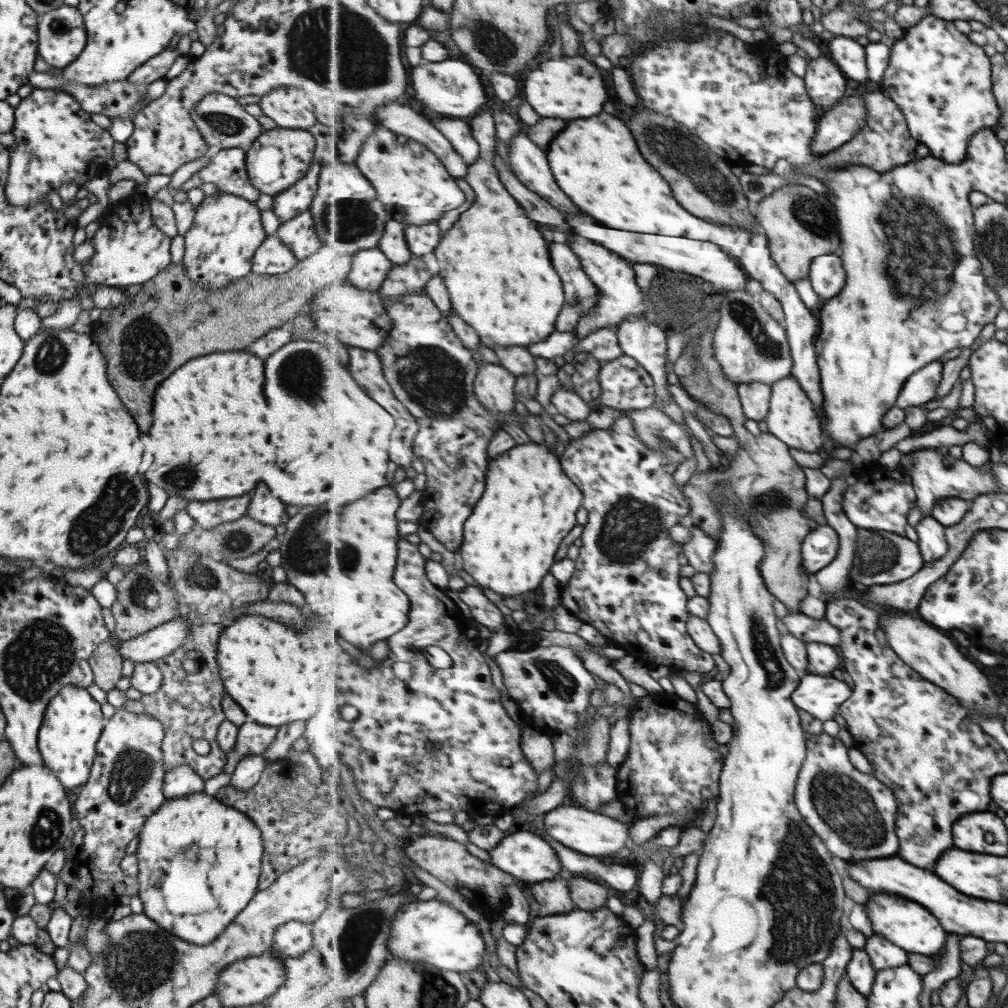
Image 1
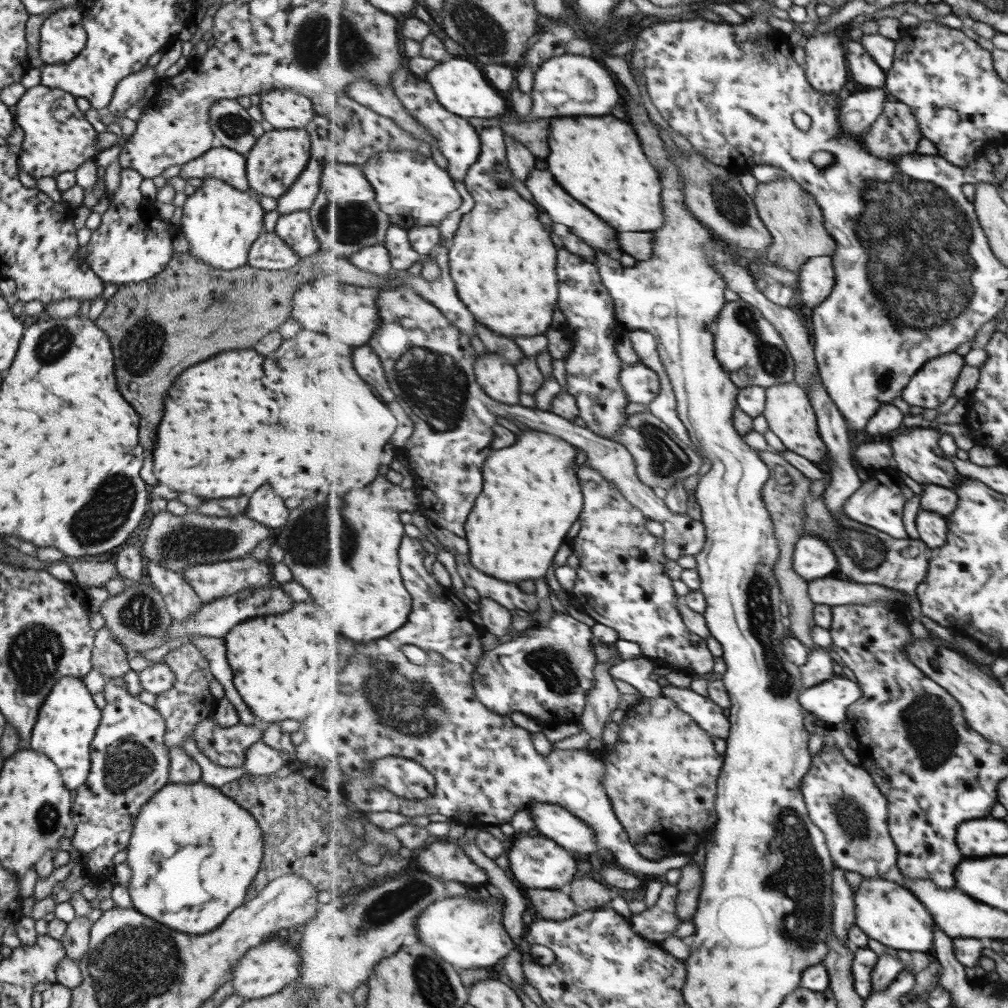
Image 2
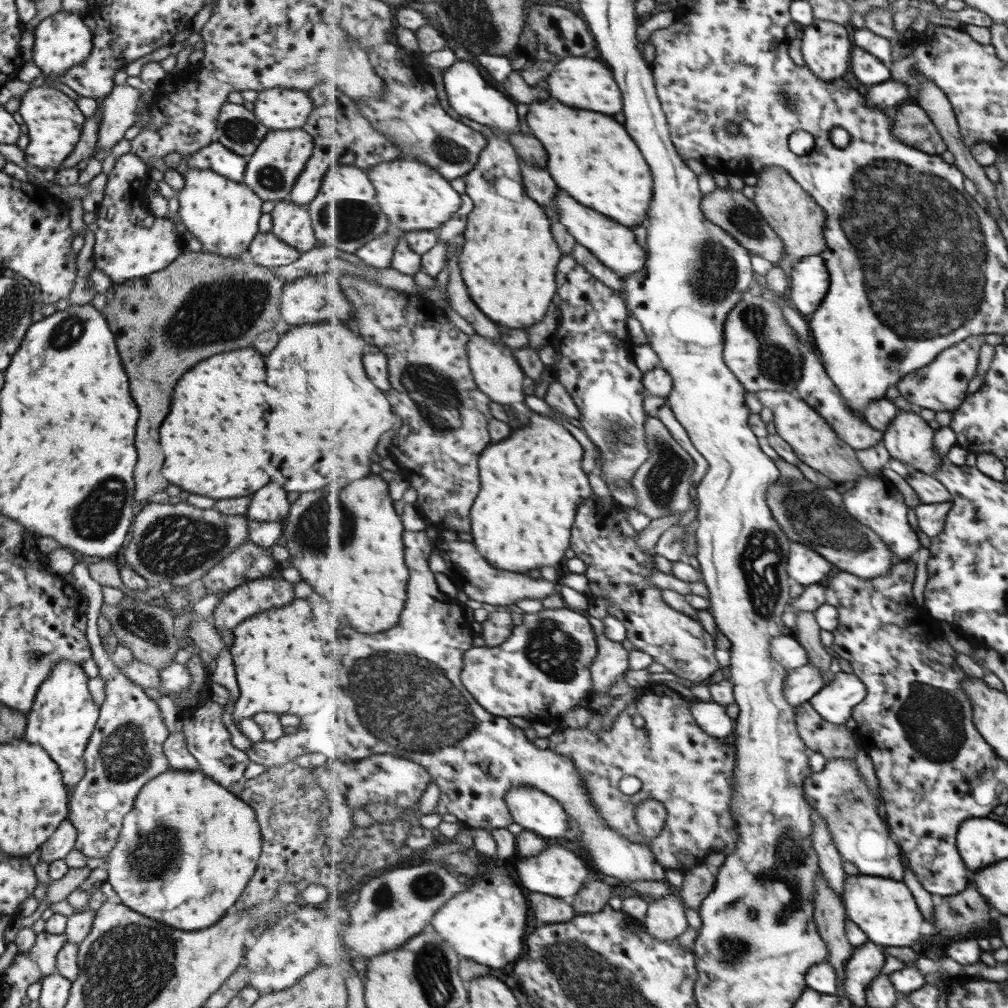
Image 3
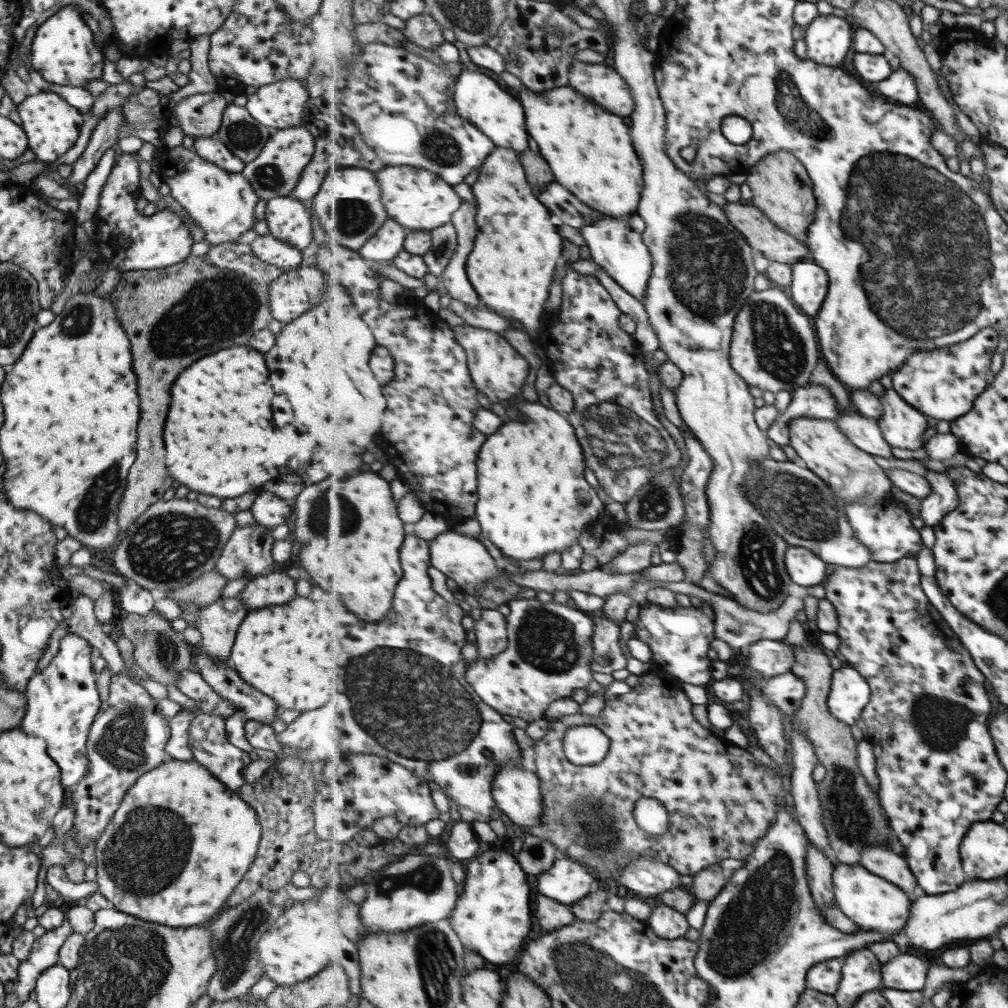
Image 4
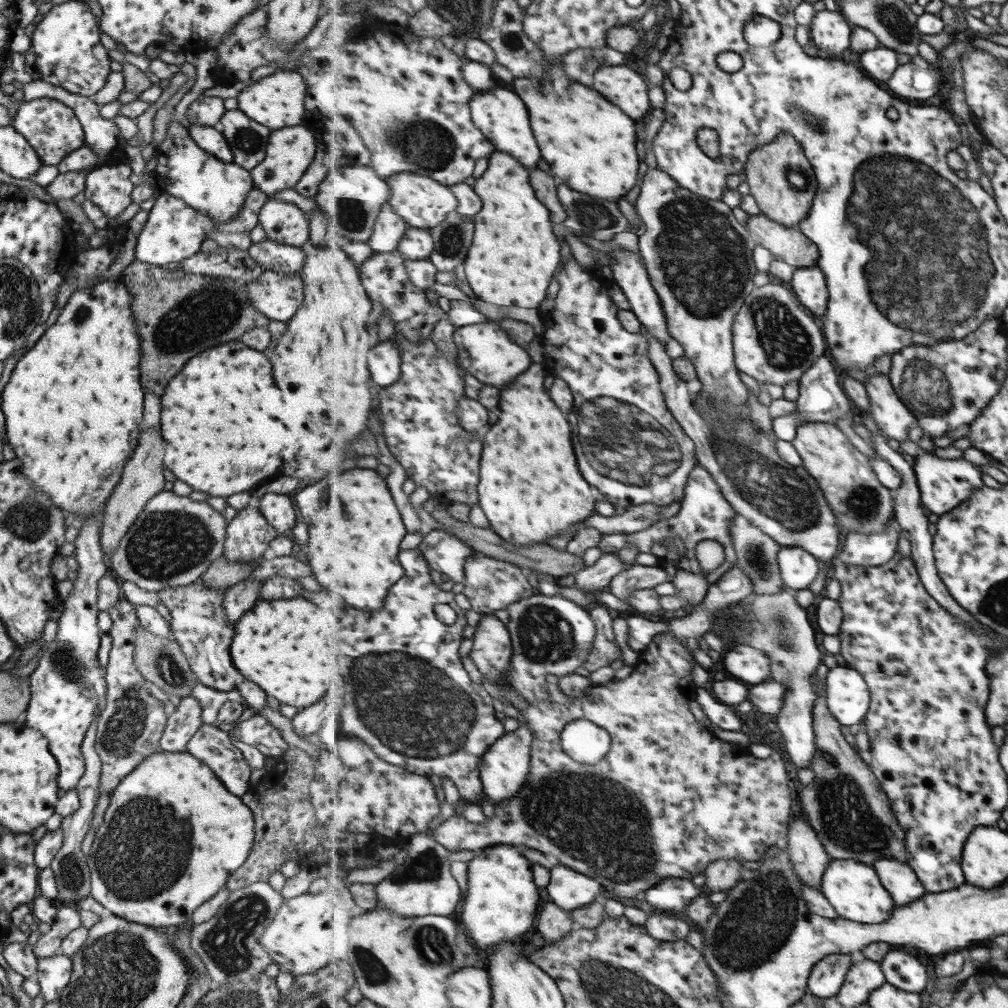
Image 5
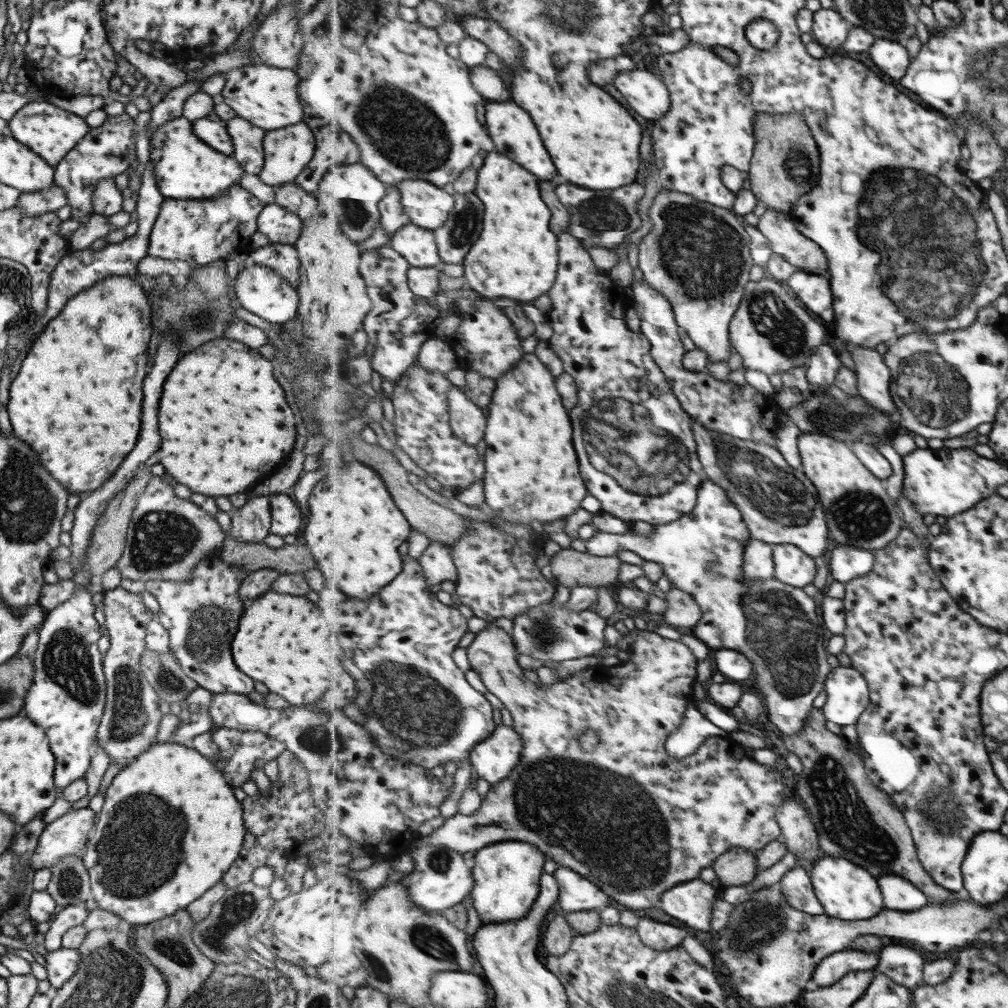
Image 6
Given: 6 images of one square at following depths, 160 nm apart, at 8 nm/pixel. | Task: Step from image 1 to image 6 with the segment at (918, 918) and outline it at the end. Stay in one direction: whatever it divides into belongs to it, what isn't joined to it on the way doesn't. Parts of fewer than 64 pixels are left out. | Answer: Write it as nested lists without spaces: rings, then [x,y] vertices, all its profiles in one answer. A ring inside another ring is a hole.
[[[825,854],[809,870],[817,898],[825,909],[826,917],[847,921],[860,921],[877,916],[885,904],[880,883],[869,870],[857,866],[848,858],[837,858]]]

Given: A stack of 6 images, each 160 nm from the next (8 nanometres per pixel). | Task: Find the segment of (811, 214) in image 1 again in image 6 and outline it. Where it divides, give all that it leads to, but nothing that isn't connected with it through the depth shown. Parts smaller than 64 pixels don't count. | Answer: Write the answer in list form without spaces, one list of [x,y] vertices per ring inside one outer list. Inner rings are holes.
[[[798,112],[790,113],[761,113],[756,118],[756,146],[754,159],[748,172],[752,192],[767,208],[773,208],[789,217],[790,210],[801,198],[805,198],[819,182],[821,174],[821,152],[817,139],[806,121]]]

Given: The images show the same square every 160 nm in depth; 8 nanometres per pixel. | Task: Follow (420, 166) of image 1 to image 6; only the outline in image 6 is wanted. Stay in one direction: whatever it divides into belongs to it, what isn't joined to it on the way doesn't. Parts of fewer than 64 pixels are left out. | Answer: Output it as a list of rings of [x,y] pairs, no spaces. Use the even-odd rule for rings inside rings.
[[[416,179],[405,180],[397,188],[402,194],[404,212],[412,224],[436,231],[449,221],[456,205],[450,189]]]

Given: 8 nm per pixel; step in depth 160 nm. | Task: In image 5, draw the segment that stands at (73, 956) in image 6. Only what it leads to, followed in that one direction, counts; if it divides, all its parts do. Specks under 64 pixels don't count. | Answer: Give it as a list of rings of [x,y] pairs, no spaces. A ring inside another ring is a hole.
[[[59,954],[36,959],[35,979],[39,994],[45,1003],[58,1000],[60,992],[68,986],[72,973],[72,962],[68,956]]]

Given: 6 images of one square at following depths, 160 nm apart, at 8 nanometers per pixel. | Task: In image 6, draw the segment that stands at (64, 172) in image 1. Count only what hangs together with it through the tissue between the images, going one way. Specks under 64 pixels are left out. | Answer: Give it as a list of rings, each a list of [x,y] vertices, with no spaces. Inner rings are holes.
[[[44,100],[41,102],[29,101],[6,123],[9,134],[19,142],[19,145],[25,146],[29,151],[37,154],[37,157],[40,157],[53,168],[90,129],[80,116],[71,114],[62,108],[57,108]]]

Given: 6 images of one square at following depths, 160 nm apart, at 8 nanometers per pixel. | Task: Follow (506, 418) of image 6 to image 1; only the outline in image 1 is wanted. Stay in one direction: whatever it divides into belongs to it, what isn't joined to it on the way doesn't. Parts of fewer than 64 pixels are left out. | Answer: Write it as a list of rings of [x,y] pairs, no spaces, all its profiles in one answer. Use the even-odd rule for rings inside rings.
[[[525,443],[491,458],[486,476],[485,498],[476,504],[473,518],[465,523],[465,536],[459,550],[462,568],[471,574],[481,586],[499,594],[519,596],[539,590],[543,578],[555,564],[555,556],[561,548],[561,540],[577,526],[577,512],[584,504],[584,491],[565,472],[561,457],[544,443]]]

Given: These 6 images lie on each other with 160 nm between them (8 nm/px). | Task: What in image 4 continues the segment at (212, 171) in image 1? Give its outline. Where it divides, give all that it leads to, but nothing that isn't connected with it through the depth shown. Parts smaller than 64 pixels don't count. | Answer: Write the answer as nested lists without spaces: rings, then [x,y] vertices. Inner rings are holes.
[[[214,136],[197,137],[193,141],[193,148],[193,151],[196,152],[201,160],[211,162],[225,172],[240,173],[241,169],[243,169],[244,163],[227,151],[223,143],[214,138]]]

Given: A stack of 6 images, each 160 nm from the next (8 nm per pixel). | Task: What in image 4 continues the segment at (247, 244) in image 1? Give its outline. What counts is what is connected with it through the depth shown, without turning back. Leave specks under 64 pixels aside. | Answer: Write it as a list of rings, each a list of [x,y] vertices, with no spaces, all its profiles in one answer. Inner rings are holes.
[[[183,146],[157,148],[154,158],[157,162],[156,178],[169,187],[169,196],[176,200],[195,224],[202,228],[204,239],[213,245],[236,243],[237,238],[255,223],[253,209],[258,196],[240,173],[225,172],[211,162],[201,160],[193,150]]]

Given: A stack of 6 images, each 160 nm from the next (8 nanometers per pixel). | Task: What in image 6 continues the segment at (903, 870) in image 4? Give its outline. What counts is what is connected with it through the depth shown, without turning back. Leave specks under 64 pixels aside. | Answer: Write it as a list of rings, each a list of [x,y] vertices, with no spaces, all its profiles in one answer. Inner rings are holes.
[[[882,876],[879,878],[881,892],[884,894],[885,906],[899,912],[917,912],[927,907],[931,900],[919,890],[916,883],[909,882],[901,876]]]

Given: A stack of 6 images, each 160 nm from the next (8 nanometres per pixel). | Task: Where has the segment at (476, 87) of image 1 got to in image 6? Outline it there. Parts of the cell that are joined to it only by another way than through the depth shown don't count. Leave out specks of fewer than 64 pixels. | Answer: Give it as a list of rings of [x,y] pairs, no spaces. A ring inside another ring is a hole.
[[[513,100],[485,104],[485,122],[488,133],[496,143],[496,150],[500,153],[503,152],[516,162],[521,162],[521,166],[525,166],[527,170],[533,170],[533,174],[537,174],[541,180],[553,180],[557,176],[557,168],[541,140],[541,134],[533,118],[519,104]]]

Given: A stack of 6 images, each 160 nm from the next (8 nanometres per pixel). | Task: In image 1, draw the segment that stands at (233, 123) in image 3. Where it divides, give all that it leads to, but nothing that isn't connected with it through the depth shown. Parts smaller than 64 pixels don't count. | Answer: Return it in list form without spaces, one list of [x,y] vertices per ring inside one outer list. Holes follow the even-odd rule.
[[[210,92],[191,105],[189,118],[204,136],[210,151],[243,148],[243,146],[249,148],[251,142],[257,138],[257,134],[263,130],[259,128],[260,125],[253,116],[243,111],[242,105],[236,98],[218,92]]]

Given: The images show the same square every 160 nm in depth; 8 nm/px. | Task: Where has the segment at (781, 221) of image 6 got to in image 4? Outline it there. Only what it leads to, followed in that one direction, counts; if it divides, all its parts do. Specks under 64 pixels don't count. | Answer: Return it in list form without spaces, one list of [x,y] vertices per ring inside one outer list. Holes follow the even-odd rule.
[[[729,203],[722,206],[729,218],[729,222],[732,223],[732,226],[735,226],[741,231],[745,238],[748,240],[748,243],[757,250],[760,250],[769,260],[775,262],[781,262],[788,265],[795,265],[798,262],[801,262],[806,259],[810,259],[811,250],[809,246],[799,240],[796,236],[789,234],[781,230],[776,223],[773,223],[763,211],[756,208],[752,204],[740,204]]]

